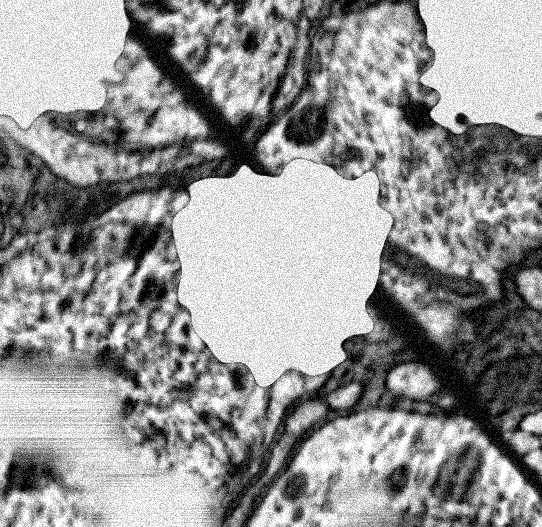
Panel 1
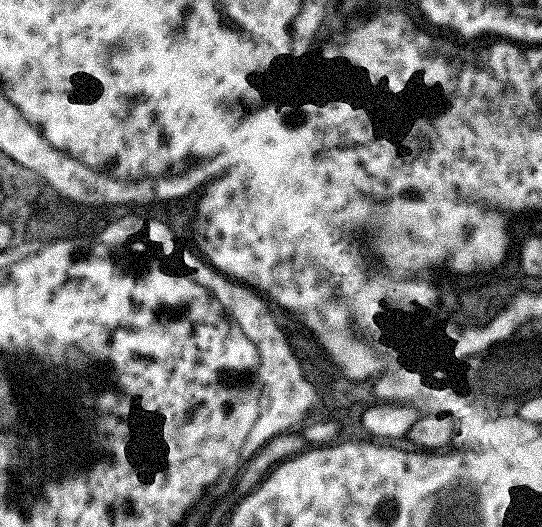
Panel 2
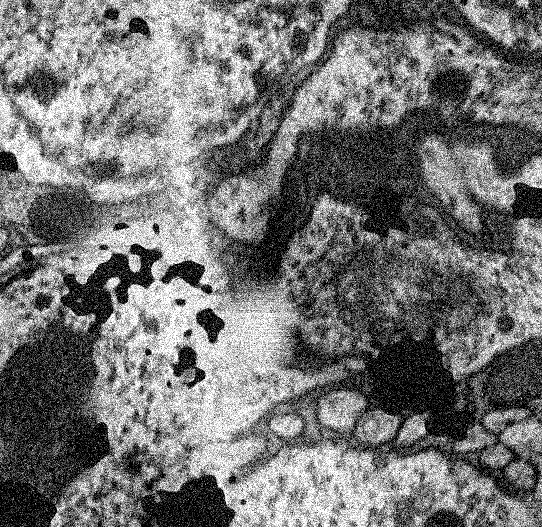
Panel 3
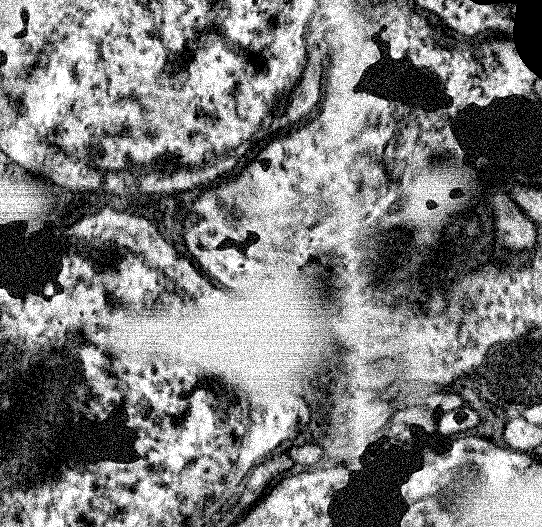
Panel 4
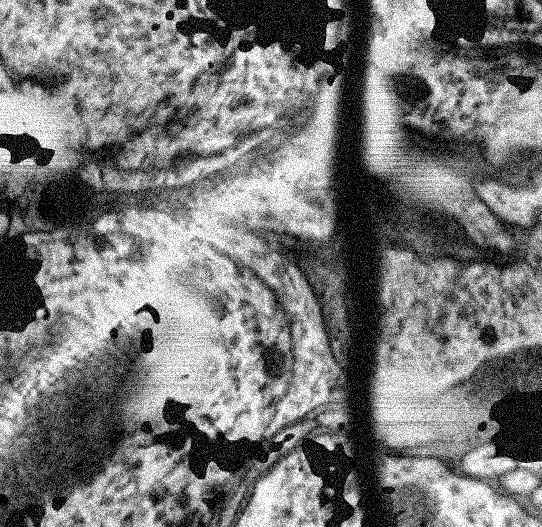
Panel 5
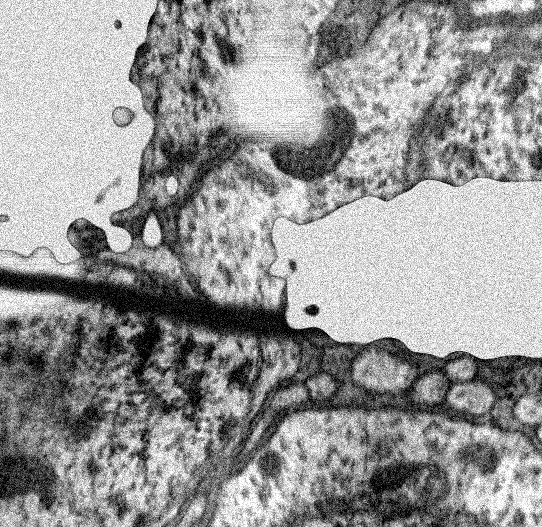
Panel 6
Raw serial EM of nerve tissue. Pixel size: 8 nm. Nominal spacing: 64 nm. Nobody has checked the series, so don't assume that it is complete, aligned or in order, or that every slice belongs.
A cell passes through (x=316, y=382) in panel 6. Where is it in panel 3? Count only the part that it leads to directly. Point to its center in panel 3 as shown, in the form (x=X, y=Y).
(x=288, y=428)

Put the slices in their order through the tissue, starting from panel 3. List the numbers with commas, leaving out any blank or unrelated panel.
3, 5, 4, 2, 1, 6

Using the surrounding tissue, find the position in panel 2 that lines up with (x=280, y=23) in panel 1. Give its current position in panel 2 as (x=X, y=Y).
(x=271, y=20)

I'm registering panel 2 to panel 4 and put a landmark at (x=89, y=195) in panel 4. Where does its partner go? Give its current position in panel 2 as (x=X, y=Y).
(x=112, y=206)

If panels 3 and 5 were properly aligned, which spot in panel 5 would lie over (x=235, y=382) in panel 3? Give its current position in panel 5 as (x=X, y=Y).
(x=300, y=378)

